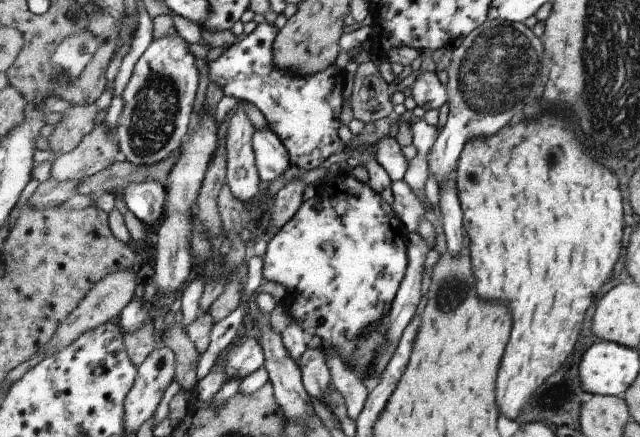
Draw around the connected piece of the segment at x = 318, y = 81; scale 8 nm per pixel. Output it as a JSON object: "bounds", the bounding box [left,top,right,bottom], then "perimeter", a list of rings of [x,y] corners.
{"bounds":[209,22,347,171],"perimeter":[[[269,22],[259,23],[242,41],[235,43],[223,52],[217,60],[209,62],[209,80],[220,84],[227,95],[253,103],[267,117],[268,126],[279,136],[287,147],[290,164],[297,165],[303,171],[321,166],[329,156],[339,153],[344,148],[344,141],[339,137],[341,126],[341,108],[344,92],[347,88],[347,72],[339,65],[330,66],[327,70],[312,74],[300,75],[290,73],[276,65],[274,44],[280,29]]]}

